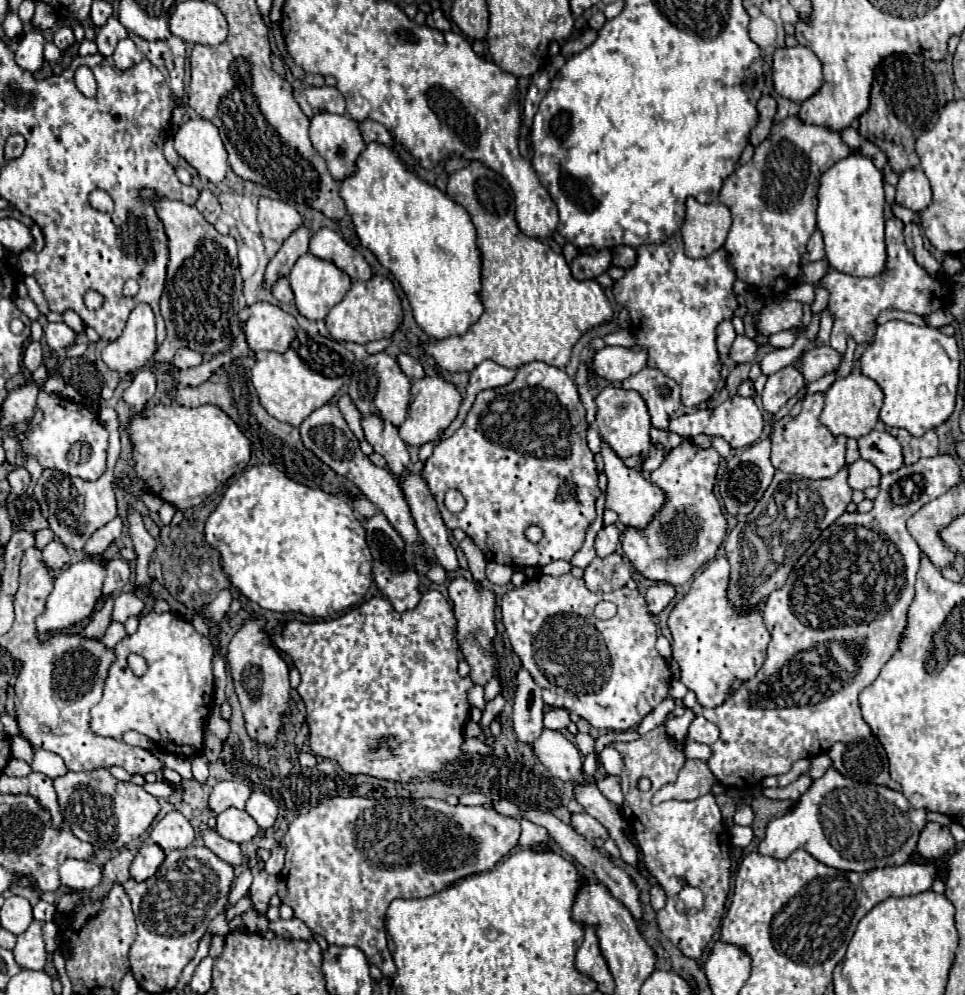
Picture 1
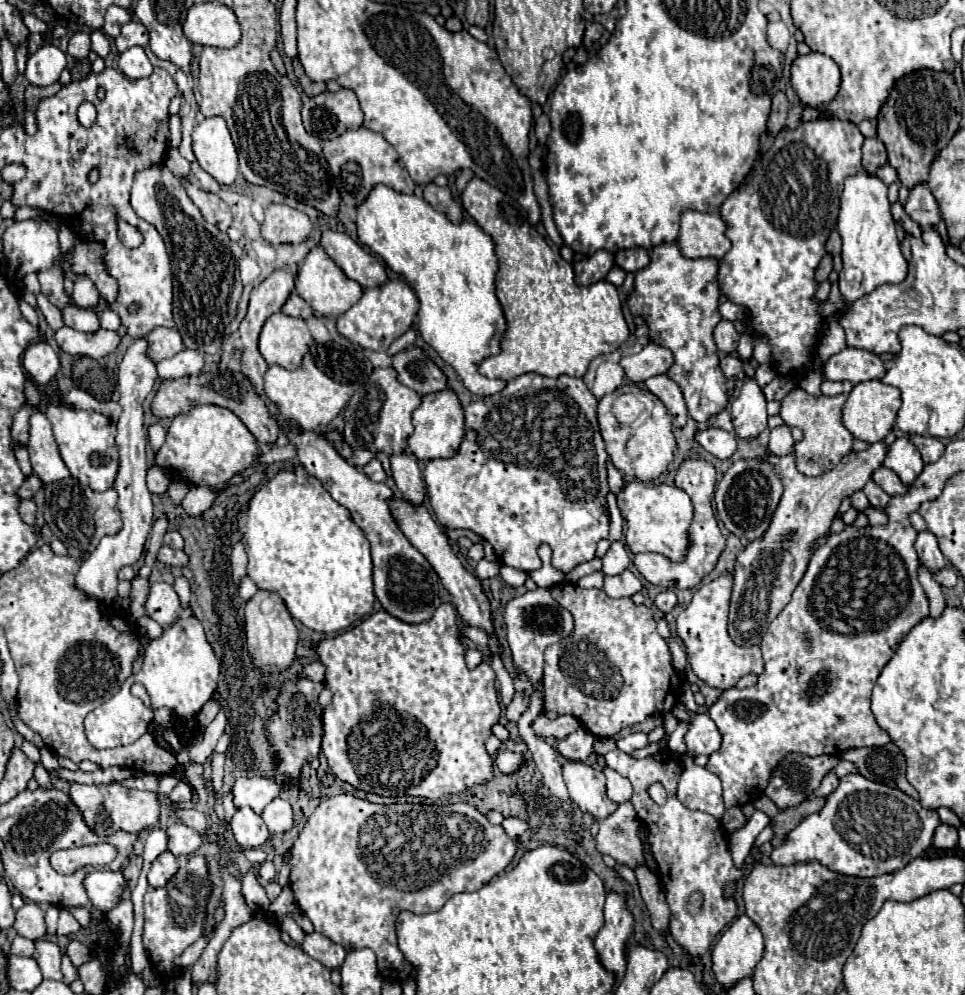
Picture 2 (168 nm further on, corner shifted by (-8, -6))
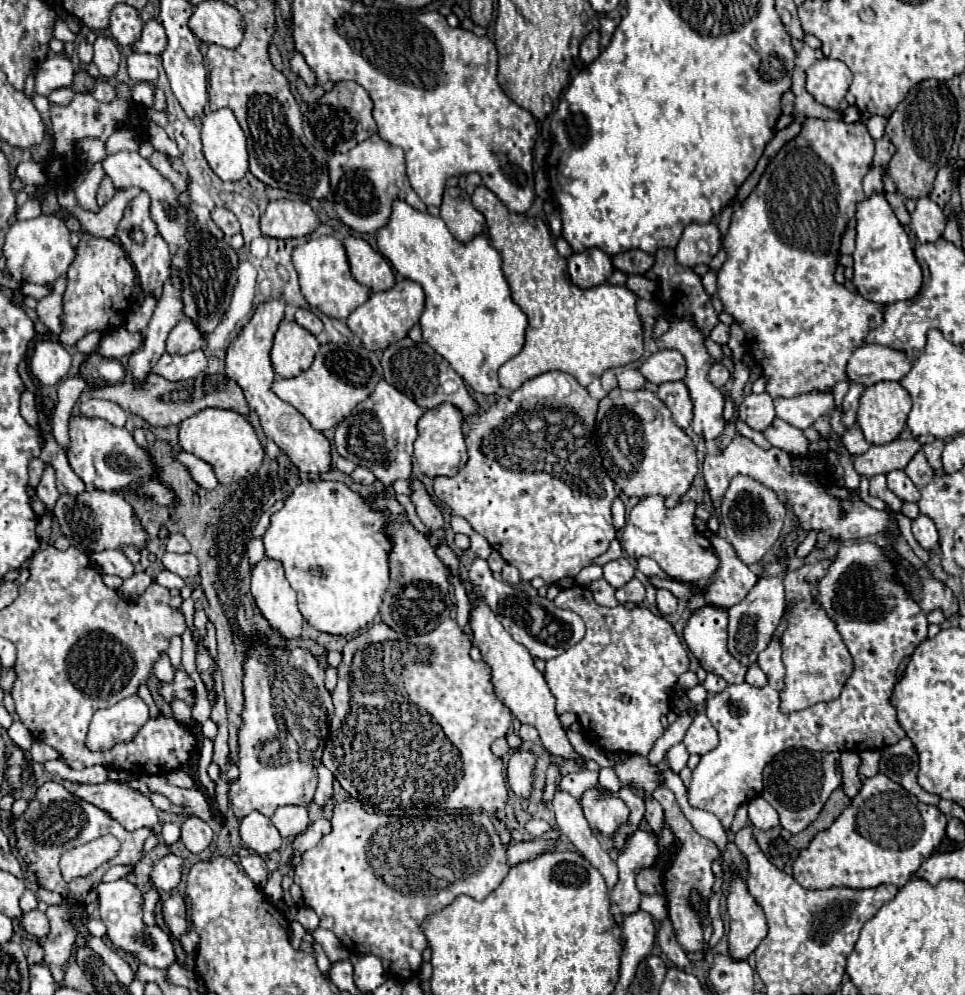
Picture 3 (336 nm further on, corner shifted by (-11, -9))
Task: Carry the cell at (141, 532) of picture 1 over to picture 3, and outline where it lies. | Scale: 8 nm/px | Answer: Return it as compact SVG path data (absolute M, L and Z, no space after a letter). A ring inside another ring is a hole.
M167 551L161 561L163 561L165 569L169 569L171 573L175 573L175 575L179 575L183 579L187 579L187 577L195 579L199 575L199 561L197 561L197 557L193 553L179 555L179 553L169 553Z

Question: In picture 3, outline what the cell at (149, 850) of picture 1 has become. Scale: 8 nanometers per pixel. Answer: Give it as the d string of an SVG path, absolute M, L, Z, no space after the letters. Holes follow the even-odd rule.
M173 853L165 855L163 859L159 859L159 863L155 863L155 867L151 871L153 885L165 893L173 891L181 881L181 867L183 867L181 857L177 857Z

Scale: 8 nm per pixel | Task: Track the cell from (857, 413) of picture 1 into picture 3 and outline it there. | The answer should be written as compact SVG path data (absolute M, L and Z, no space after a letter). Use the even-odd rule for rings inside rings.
M881 381L865 389L859 401L859 411L857 411L857 423L865 435L865 439L873 445L885 445L889 441L895 441L899 433L903 431L907 423L907 415L911 411L911 397L909 393L893 381Z

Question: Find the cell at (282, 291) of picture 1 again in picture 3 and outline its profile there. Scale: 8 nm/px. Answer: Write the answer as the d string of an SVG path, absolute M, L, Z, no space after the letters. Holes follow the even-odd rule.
M299 309L297 315L295 315L295 321L297 321L301 327L305 327L309 333L313 333L313 335L319 335L319 333L323 331L321 319L319 319L313 311L309 311L309 309Z

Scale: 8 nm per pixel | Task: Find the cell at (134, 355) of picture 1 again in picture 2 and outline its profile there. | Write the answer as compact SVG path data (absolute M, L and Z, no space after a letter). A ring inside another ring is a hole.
M164 326L154 328L152 332L148 332L146 340L148 340L148 358L154 364L158 364L164 358L172 358L174 354L184 350L182 338L176 328L172 328L172 330L164 328Z

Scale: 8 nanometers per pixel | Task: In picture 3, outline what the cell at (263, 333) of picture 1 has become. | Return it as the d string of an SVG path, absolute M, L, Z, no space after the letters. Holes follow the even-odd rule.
M281 321L271 351L271 363L279 377L297 377L313 363L317 351L319 343L315 335L297 323Z

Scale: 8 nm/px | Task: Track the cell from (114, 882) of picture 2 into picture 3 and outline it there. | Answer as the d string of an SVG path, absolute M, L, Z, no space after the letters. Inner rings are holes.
M119 879L113 883L101 883L97 891L101 897L99 913L101 913L101 921L107 927L109 939L119 949L123 949L125 953L131 953L135 959L139 959L139 963L145 963L145 965L157 967L157 969L167 969L175 961L173 943L159 925L147 927L143 923L143 893L125 879Z

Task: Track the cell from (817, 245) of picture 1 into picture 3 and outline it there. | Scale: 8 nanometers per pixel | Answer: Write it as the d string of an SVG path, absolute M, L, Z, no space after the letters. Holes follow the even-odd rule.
M851 225L851 227L845 231L843 239L841 239L841 253L851 255L853 249L855 249L855 227Z

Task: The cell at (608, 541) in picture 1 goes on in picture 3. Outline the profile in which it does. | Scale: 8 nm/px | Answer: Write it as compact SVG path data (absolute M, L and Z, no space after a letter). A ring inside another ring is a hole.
M625 557L615 559L615 561L609 561L607 565L603 565L603 579L613 589L619 589L625 583L629 583L633 579L633 575L635 575L635 569L633 569L633 565Z

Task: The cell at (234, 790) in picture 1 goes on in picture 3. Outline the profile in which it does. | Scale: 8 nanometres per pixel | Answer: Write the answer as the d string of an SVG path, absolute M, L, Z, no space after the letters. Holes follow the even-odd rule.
M255 635L251 641L251 647L247 647L247 655L243 661L243 711L241 711L241 723L239 723L239 777L235 783L231 783L229 787L229 803L231 803L231 811L235 813L237 819L243 819L245 815L249 815L251 811L259 811L265 817L271 817L275 813L277 807L281 805L303 805L307 807L313 801L315 789L317 789L317 767L321 765L321 753L325 749L325 741L329 735L329 713L333 713L333 703L331 703L331 693L325 689L323 681L325 681L325 671L319 667L319 661L313 653L309 653L307 649L295 647L293 651L285 651L285 649L269 649L271 645L267 643L265 637Z

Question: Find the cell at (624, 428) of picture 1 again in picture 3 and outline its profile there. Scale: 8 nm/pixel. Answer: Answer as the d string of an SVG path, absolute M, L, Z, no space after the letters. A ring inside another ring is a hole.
M613 389L609 395L605 395L599 401L595 425L597 425L597 449L599 449L599 455L601 455L603 467L605 467L607 475L613 479L613 483L617 483L617 487L627 497L643 499L643 497L649 497L649 495L661 495L665 499L665 507L675 507L679 503L679 499L689 491L689 487L693 483L693 477L697 475L697 447L691 441L691 437L687 437L685 431L681 427L677 427L677 423L671 417L671 411L665 405L661 405L655 411L653 421L641 421L633 411L629 411L629 407L637 403L637 399L659 401L647 389L641 389L641 391Z

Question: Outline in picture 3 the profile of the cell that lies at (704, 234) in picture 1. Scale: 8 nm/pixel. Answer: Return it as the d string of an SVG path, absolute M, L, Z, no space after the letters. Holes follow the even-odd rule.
M691 223L689 227L685 227L679 245L675 249L677 253L677 263L685 265L685 267L695 267L695 265L709 265L709 261L713 259L713 255L719 251L721 247L721 235L717 225L713 223ZM701 243L707 245L707 251L701 251Z

